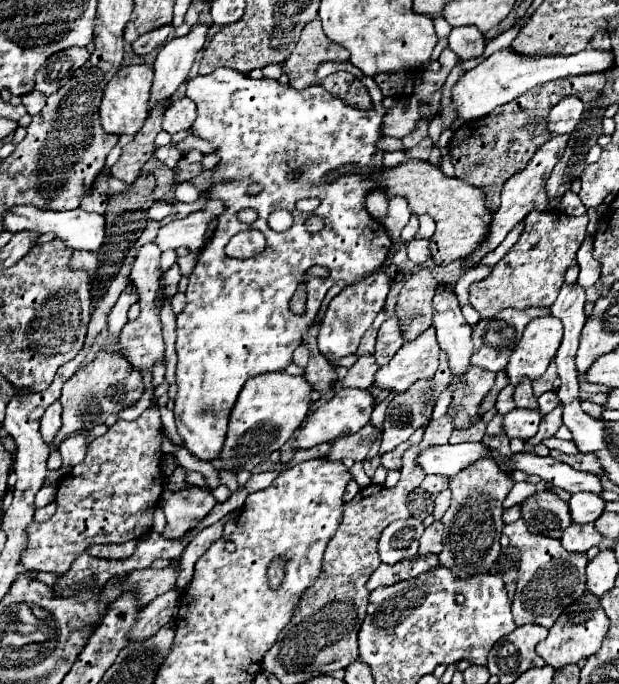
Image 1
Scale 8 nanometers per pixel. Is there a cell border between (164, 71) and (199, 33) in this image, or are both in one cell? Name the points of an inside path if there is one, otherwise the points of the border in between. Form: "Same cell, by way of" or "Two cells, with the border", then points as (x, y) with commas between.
Same cell, by way of (179, 50)

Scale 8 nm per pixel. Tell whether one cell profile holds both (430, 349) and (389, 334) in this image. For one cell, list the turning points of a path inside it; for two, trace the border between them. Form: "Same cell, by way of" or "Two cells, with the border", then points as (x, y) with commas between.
Two cells, with the border (380, 367), (386, 366), (406, 341)

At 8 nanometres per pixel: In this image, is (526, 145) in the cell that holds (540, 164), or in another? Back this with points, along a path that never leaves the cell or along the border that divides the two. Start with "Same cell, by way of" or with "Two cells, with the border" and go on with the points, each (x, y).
Two cells, with the border (493, 213), (499, 209), (500, 195), (505, 182), (530, 163), (533, 154), (544, 143), (549, 141), (552, 134)

